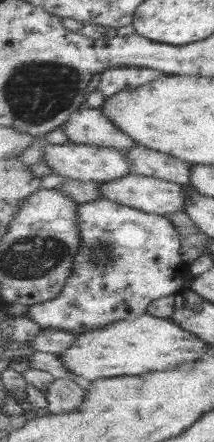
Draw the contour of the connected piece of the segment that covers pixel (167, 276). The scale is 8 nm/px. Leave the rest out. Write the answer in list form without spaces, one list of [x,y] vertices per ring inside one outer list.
[[[93,200],[81,203],[78,227],[82,230],[82,249],[74,258],[74,269],[65,289],[56,299],[24,310],[25,315],[38,322],[43,330],[67,330],[79,334],[117,321],[135,320],[147,313],[150,302],[177,294],[194,278],[191,265],[183,263],[181,258],[181,235],[163,215],[149,214],[111,200]]]

